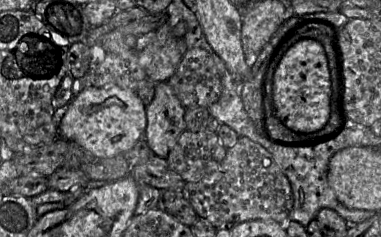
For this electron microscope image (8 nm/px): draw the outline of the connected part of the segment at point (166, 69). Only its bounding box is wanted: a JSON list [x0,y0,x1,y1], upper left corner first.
[134,20,187,83]

